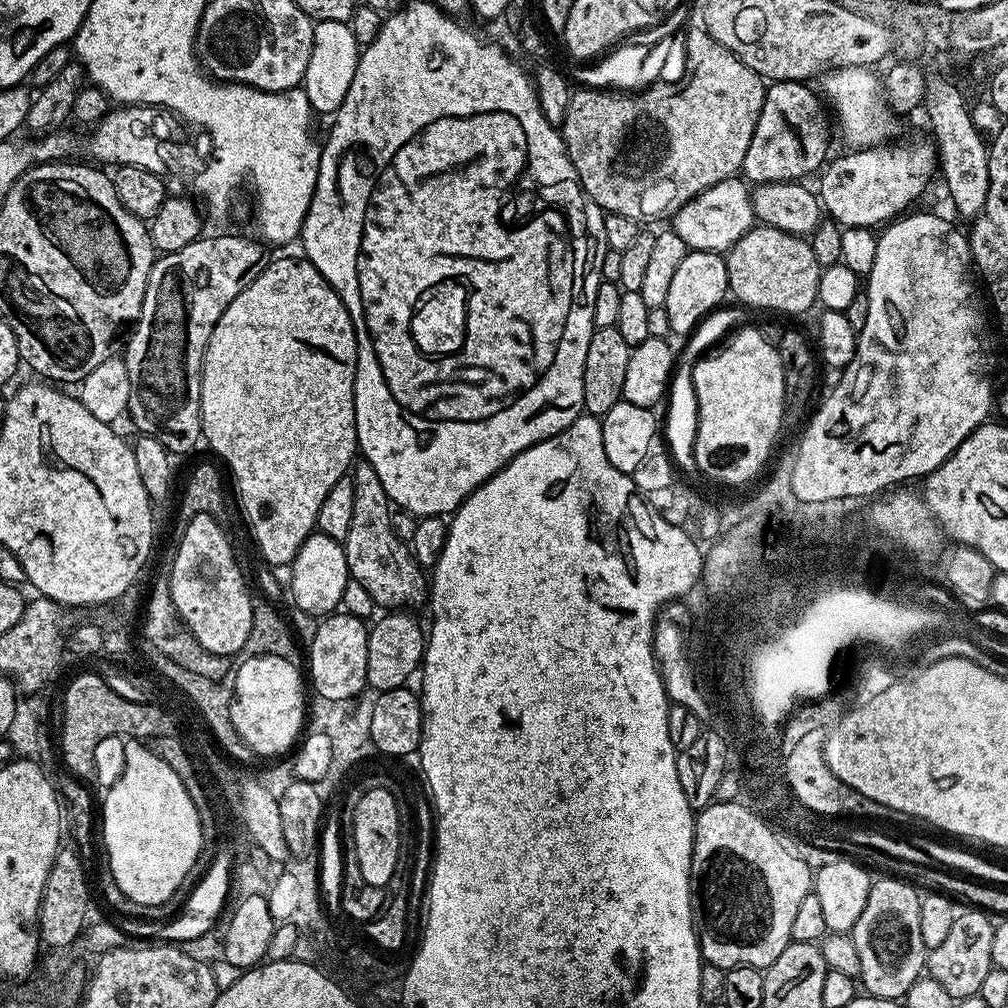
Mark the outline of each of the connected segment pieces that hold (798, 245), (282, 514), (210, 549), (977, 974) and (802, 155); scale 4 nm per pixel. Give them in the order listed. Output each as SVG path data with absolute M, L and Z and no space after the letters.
M753 226L750 231L726 253L728 262L728 291L737 296L741 305L769 308L772 312L804 312L817 303L818 282L822 271L818 258L814 258L811 243L803 236L786 234Z
M284 256L281 260L269 259L268 265L222 310L222 318L214 326L204 347L204 365L200 375L200 431L203 439L224 459L226 467L232 471L232 480L236 483L236 496L240 499L240 512L252 531L252 540L265 560L265 565L280 570L280 567L291 565L298 554L302 542L312 535L316 528L318 509L330 494L334 482L349 475L354 461L358 456L356 442L356 363L358 350L356 349L356 331L352 325L350 314L342 302L342 298L326 282L326 278L306 258Z
M208 512L199 513L194 517L182 535L178 554L175 555L174 568L170 573L170 597L173 598L180 624L192 632L206 651L231 658L236 656L235 652L244 652L244 643L250 634L253 597L248 596L244 576L240 573L240 564L232 553L232 544L228 541L223 526Z
M984 910L968 911L972 912L961 911L959 915L957 915L954 927L950 929L950 935L945 938L937 948L931 949L926 956L927 975L931 977L931 979L936 980L938 986L942 986L942 990L946 990L946 994L950 994L953 1001L956 1002L964 1000L967 996L977 995L988 972L994 968L992 962L992 947L994 946L993 917Z
M777 80L767 85L762 114L758 114L758 126L754 126L754 138L750 138L750 150L746 150L742 169L745 181L753 185L783 180L800 182L808 178L804 176L819 173L825 167L829 159L825 105L808 87L799 80Z

